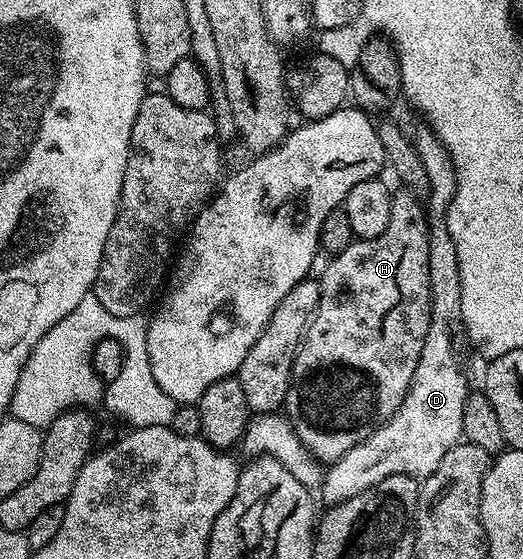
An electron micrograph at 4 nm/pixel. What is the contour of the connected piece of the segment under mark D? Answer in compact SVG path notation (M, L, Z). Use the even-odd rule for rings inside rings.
M422 126L414 134L414 141L420 160L424 162L424 170L427 171L430 190L426 198L431 305L429 330L425 335L413 381L396 414L386 424L381 424L364 442L348 450L339 460L333 461L325 471L320 495L326 506L344 502L351 494L370 487L372 478L366 472L366 460L370 460L370 456L378 460L378 472L386 476L425 478L439 468L448 450L463 439L464 402L469 396L470 386L456 358L450 326L450 323L457 323L461 317L462 283L455 242L447 226L447 210L455 194L457 179L451 156L429 127Z

